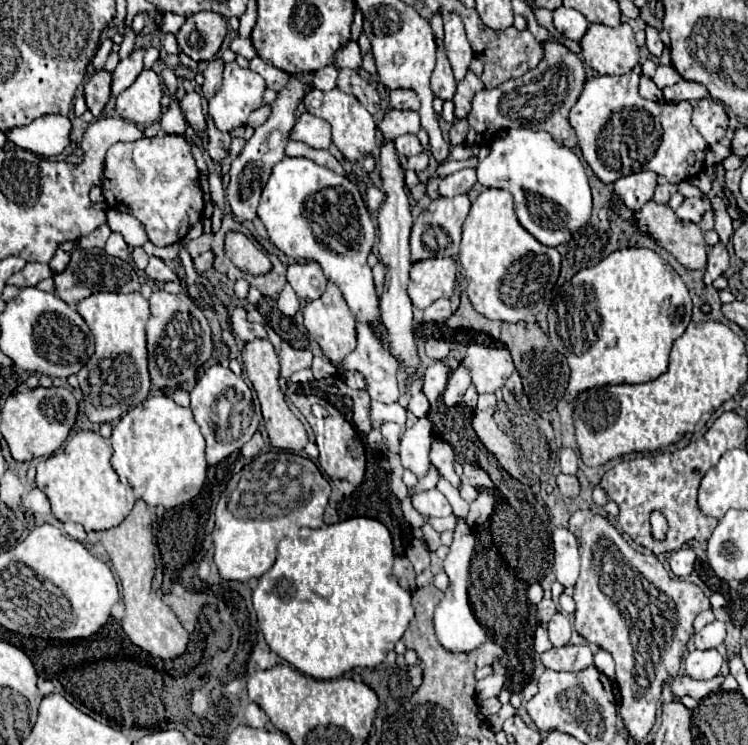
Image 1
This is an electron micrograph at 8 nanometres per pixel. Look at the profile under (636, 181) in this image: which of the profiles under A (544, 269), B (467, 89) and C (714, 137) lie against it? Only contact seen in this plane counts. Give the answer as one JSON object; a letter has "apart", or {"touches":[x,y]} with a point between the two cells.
{"A":"apart","B":"apart","C":"apart"}

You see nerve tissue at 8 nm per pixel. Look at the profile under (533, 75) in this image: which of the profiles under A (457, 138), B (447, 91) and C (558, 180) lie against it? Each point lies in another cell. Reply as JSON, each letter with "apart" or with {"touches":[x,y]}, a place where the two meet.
{"A":{"touches":[467,130]},"B":"apart","C":{"touches":[534,130]}}

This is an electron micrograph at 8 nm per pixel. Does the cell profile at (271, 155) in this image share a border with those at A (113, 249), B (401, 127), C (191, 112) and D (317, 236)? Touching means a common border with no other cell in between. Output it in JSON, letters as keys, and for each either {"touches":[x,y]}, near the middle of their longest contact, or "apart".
{"A":"apart","B":"apart","C":"apart","D":{"touches":[266,183]}}

